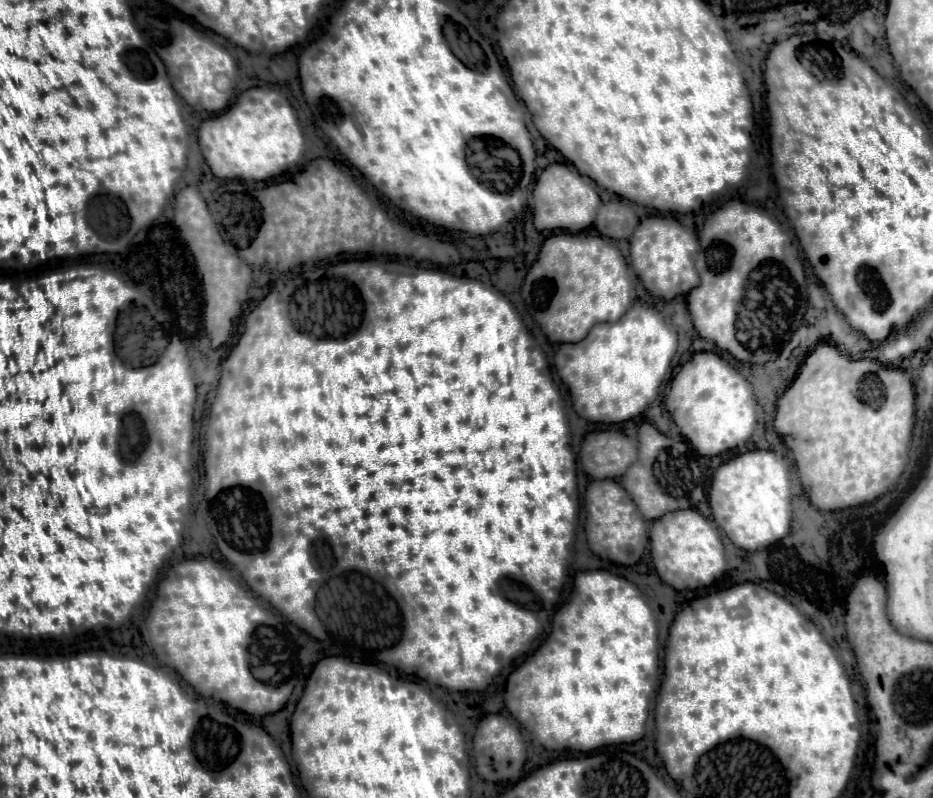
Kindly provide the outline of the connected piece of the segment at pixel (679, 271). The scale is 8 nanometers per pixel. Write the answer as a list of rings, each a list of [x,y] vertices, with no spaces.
[[[652,215],[638,223],[630,237],[630,259],[632,267],[642,279],[644,287],[662,299],[674,299],[676,295],[686,295],[698,283],[696,275],[696,253],[698,253],[698,239],[696,233],[684,225],[680,225],[674,217],[660,217]]]

